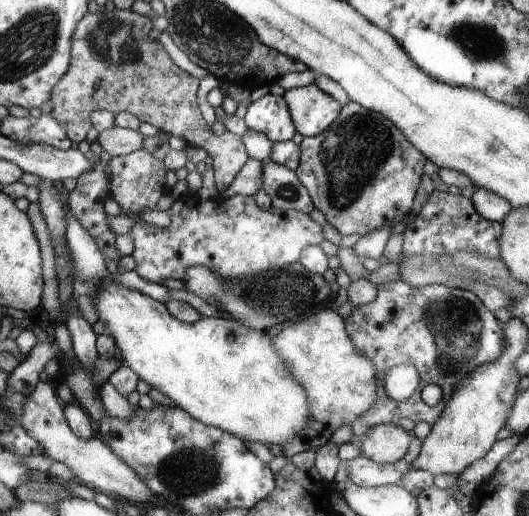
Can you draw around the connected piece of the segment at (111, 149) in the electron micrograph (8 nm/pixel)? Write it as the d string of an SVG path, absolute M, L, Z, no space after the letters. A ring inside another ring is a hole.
M115 126L112 129L100 132L97 140L107 158L126 155L144 148L144 136L141 132L123 127Z

